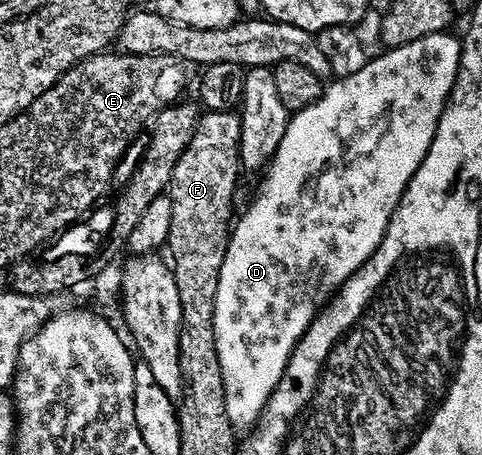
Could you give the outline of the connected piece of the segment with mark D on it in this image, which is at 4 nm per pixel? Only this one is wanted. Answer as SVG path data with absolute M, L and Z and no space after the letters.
M444 30L425 34L425 38L405 42L405 46L383 50L380 56L373 57L368 64L361 65L356 72L351 72L348 76L341 77L340 80L332 79L330 81L332 84L328 83L324 87L321 98L317 98L317 102L305 106L288 119L285 138L281 138L281 146L277 146L277 150L271 156L270 164L262 173L263 181L260 182L259 189L256 190L255 197L251 200L251 205L244 210L243 217L236 224L234 221L233 227L230 229L225 258L221 262L221 270L217 278L213 334L217 346L217 362L225 384L225 410L229 410L232 425L258 425L259 415L269 402L277 382L281 382L281 374L293 354L295 344L313 322L316 312L377 250L377 246L389 226L389 218L393 214L393 210L398 206L399 199L403 197L403 192L407 189L407 184L413 178L417 166L421 166L421 162L433 142L443 107L447 105L447 99L451 96L455 79L459 73L459 59L463 46L458 35L450 36L449 33L450 31Z

